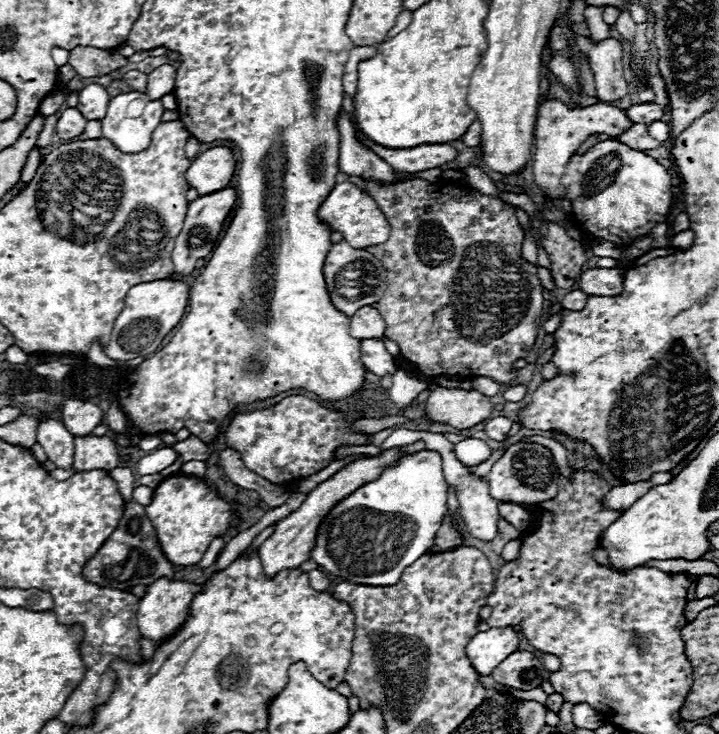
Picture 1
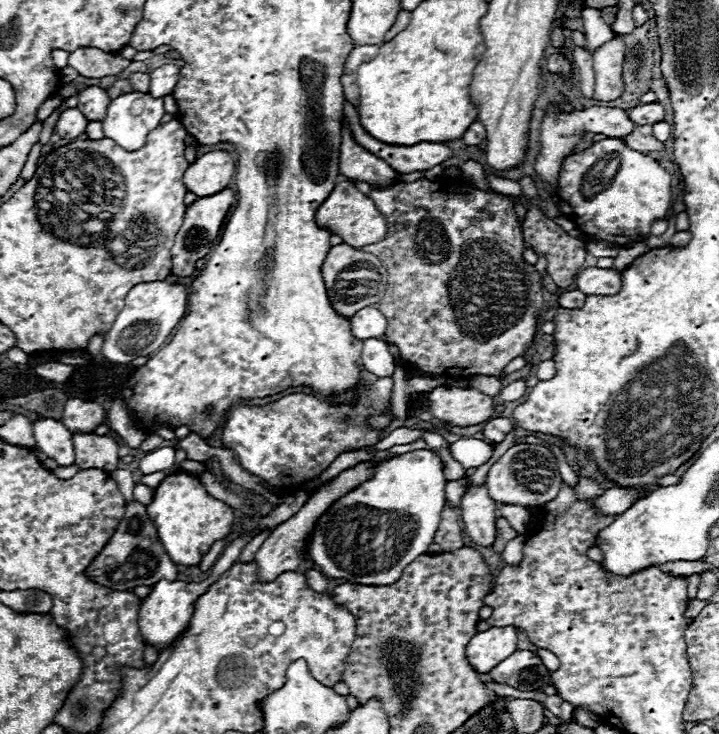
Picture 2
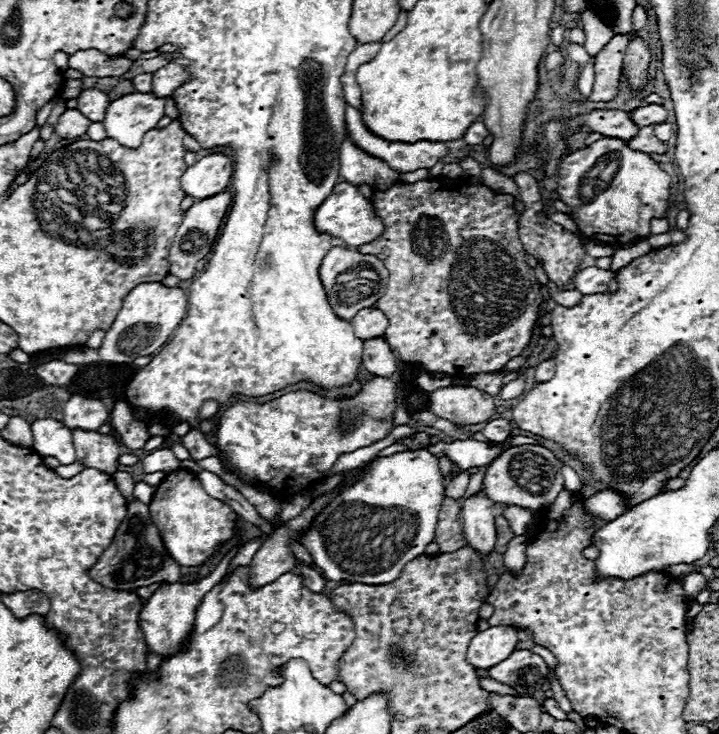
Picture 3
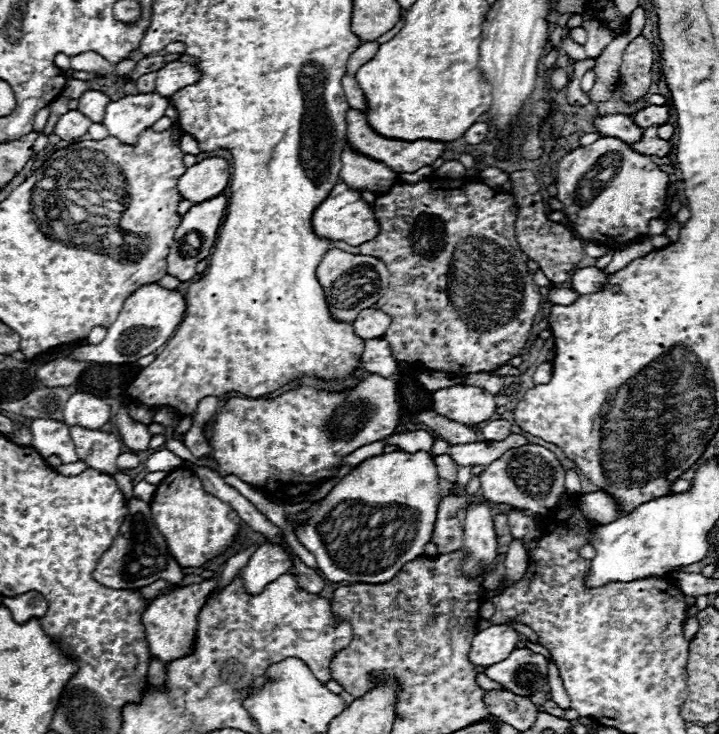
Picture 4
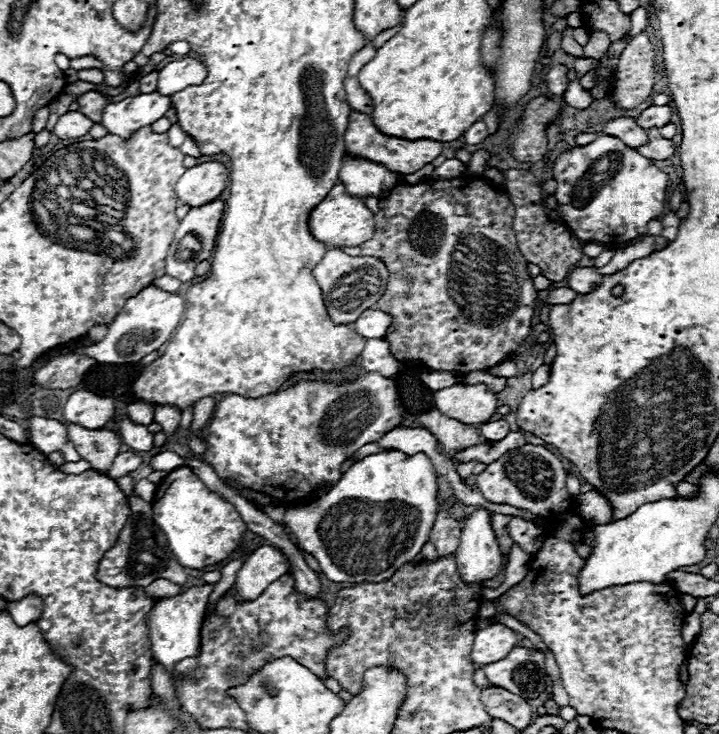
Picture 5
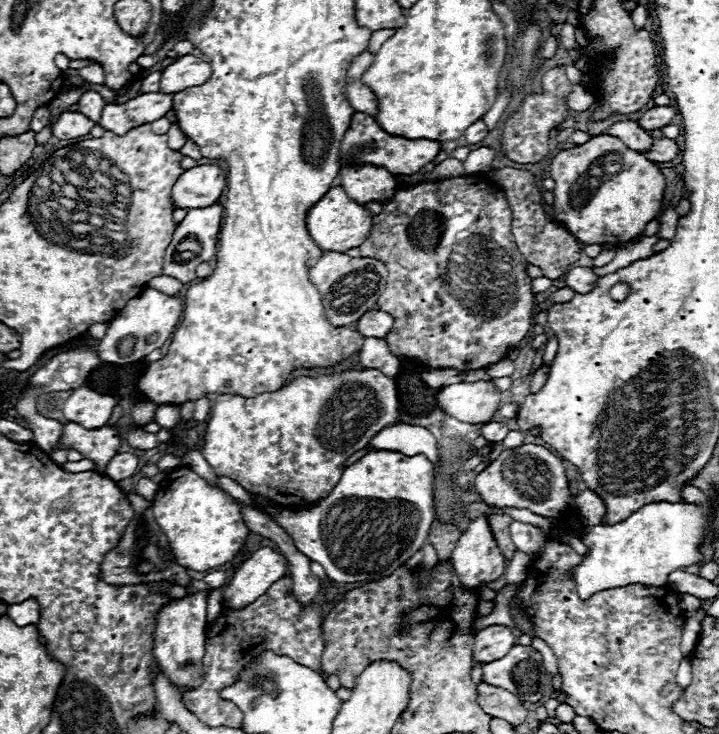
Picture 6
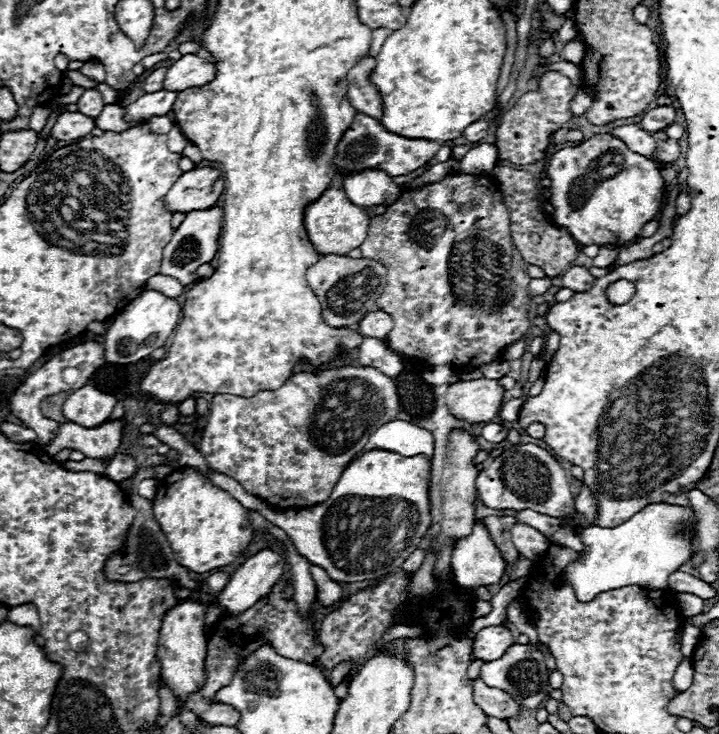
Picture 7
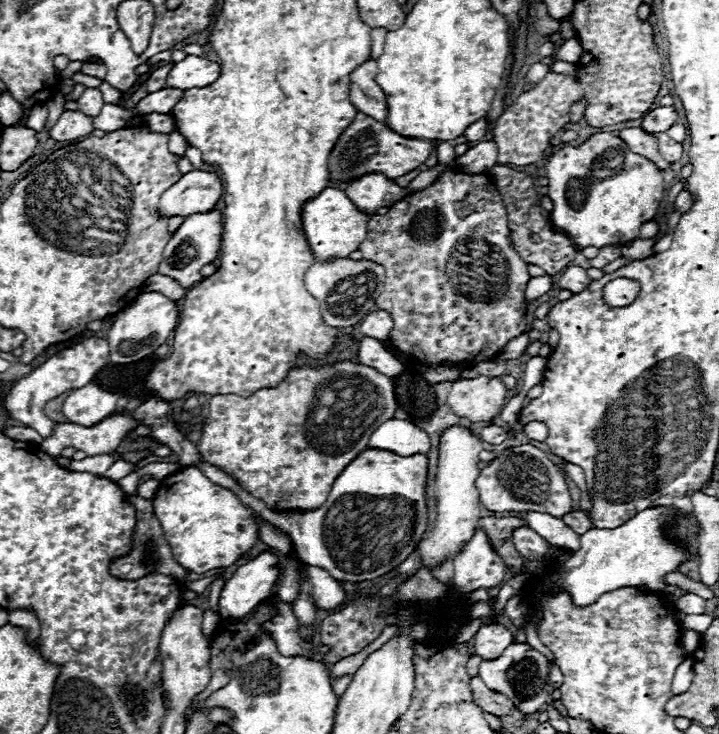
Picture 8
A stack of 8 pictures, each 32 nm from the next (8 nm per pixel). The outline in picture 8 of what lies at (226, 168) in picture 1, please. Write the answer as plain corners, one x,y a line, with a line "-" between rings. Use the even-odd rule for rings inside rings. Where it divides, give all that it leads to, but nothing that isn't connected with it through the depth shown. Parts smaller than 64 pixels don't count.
192,170
184,174
164,196
160,198
158,212
162,216
182,216
210,212
222,198
222,182
216,174
204,170

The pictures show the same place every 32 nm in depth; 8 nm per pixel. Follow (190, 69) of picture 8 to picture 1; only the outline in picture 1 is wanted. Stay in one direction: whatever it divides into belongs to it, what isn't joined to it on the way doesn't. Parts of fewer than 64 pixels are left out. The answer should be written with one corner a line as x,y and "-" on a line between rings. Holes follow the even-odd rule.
164,64
164,66
160,66
148,74
146,94
152,100
158,100
164,94
170,94
174,90
174,82
176,82
176,66

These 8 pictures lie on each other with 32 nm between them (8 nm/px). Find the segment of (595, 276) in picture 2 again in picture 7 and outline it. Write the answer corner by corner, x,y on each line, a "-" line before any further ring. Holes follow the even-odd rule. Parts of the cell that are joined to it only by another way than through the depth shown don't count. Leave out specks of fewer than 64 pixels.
572,266
562,274
562,288
570,288
572,292
586,292
592,286
594,278
588,274
588,268

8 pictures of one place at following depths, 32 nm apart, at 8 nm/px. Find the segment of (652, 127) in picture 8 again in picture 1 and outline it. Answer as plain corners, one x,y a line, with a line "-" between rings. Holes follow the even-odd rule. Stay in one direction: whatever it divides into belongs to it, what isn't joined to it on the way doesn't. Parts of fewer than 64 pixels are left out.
636,104
636,106
630,106
626,114
634,124
652,124
660,120
664,112
662,112
662,106
658,104

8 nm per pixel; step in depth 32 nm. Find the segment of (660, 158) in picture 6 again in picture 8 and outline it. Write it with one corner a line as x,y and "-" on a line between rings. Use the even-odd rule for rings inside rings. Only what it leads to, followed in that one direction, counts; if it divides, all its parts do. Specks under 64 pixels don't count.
658,134
656,136
658,142
660,142
660,154
668,160
668,162
678,162
682,152
684,152
684,146
680,142
674,142
670,140
666,134

